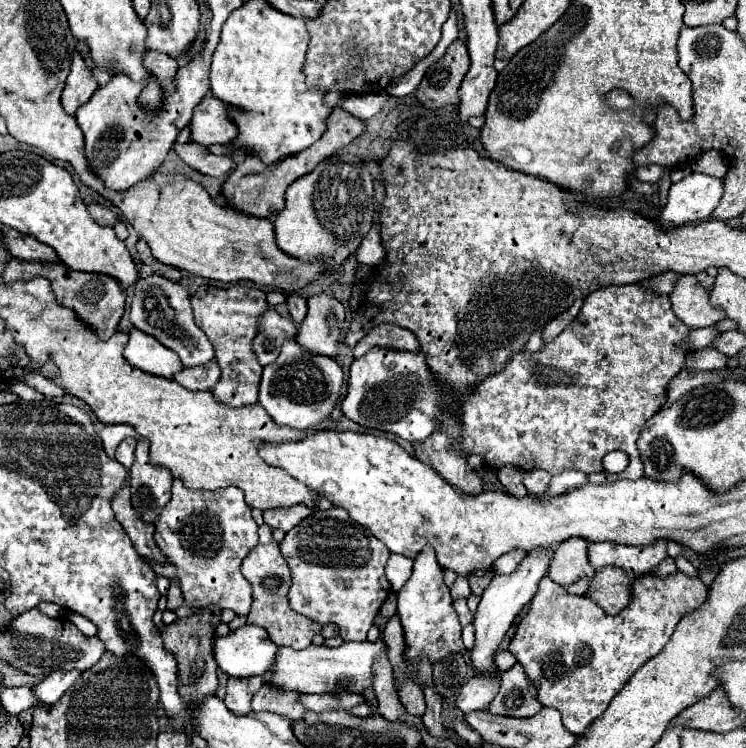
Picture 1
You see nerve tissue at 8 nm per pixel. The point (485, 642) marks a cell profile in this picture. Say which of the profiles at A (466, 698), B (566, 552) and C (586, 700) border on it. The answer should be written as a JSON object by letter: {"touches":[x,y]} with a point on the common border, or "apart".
{"A":{"touches":[486,673]},"B":{"touches":[550,560]},"C":{"touches":[537,588]}}

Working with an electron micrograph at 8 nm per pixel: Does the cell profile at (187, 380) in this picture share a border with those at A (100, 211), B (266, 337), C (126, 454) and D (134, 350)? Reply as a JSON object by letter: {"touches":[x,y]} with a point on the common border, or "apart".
{"A":"apart","B":"apart","C":"apart","D":{"touches":[177,371]}}

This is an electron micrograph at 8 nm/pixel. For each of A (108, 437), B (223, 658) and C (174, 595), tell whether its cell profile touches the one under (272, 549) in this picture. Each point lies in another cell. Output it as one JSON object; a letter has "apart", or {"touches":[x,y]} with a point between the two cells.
{"A":"apart","B":{"touches":[265,631]},"C":"apart"}

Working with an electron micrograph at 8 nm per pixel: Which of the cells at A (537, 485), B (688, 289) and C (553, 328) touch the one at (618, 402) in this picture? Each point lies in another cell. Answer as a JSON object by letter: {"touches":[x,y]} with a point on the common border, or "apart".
{"A":{"touches":[539,469]},"B":{"touches":[677,315]},"C":{"touches":[568,325]}}

